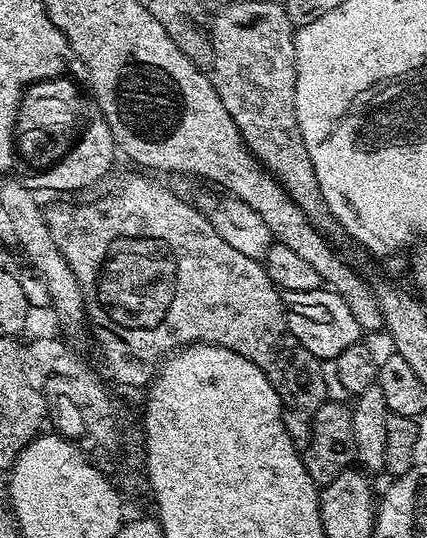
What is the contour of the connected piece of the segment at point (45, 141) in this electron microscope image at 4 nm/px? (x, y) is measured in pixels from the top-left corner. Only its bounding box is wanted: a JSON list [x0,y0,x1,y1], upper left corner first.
[16,77,84,165]

